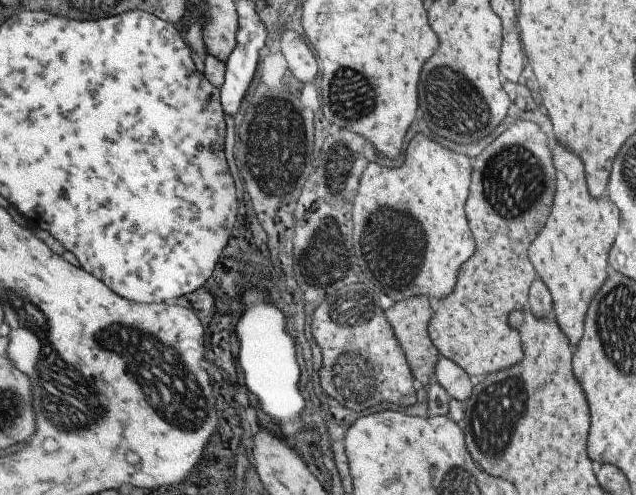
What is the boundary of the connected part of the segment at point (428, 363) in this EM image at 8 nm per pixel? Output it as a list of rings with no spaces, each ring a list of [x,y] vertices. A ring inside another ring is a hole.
[[[410,297],[406,301],[395,301],[394,305],[383,312],[386,321],[392,328],[394,337],[402,348],[414,381],[417,385],[427,388],[428,379],[434,373],[434,366],[438,361],[437,349],[432,345],[427,334],[428,321],[432,317],[432,311],[428,306],[428,297]]]

